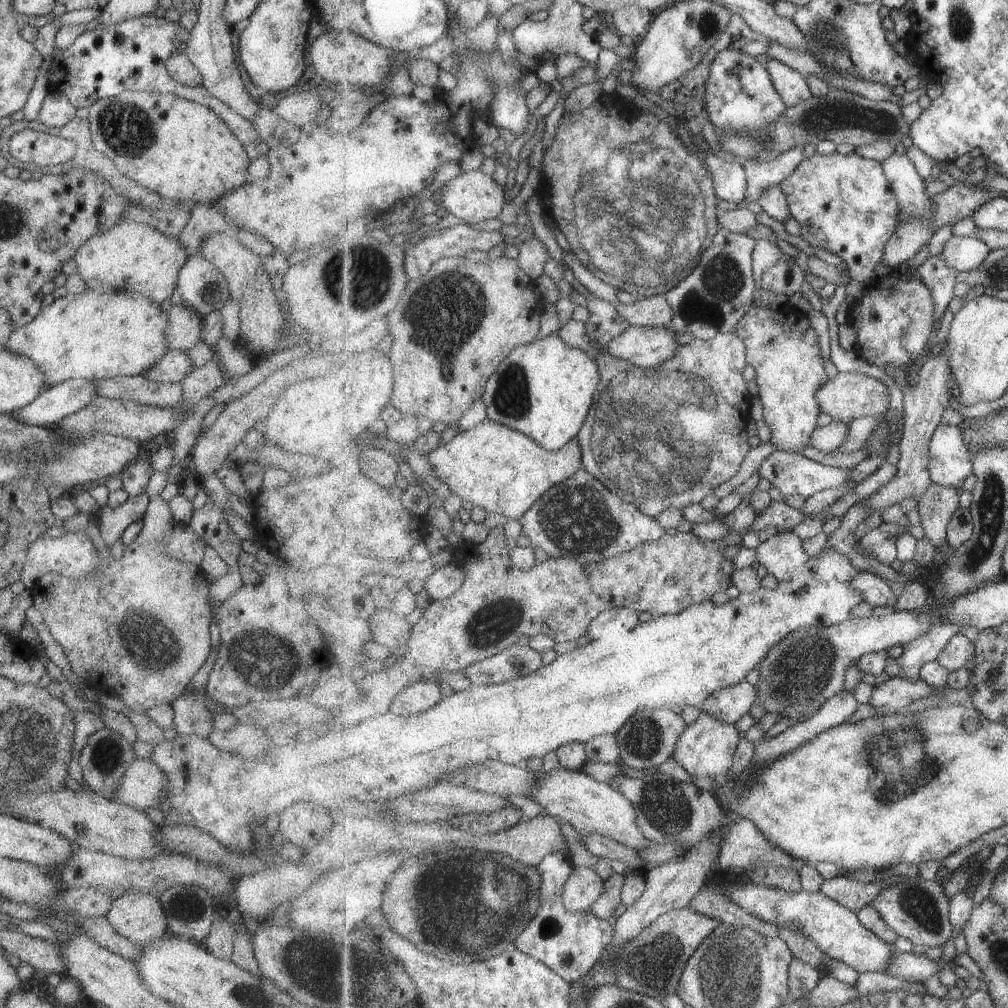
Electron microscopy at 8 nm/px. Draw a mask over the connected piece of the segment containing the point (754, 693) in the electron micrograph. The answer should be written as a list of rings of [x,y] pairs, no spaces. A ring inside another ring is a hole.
[[[743,680],[740,684],[717,690],[709,696],[702,711],[708,711],[730,724],[737,724],[751,714],[759,696],[757,685]]]

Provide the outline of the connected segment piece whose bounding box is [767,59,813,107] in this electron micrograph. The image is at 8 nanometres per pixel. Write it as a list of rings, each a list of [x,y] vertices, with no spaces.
[[[770,59],[767,67],[789,107],[812,98],[813,88],[802,72],[778,59]]]

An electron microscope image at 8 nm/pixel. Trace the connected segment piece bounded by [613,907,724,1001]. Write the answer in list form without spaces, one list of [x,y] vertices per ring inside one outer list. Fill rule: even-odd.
[[[690,907],[674,909],[663,914],[632,943],[624,947],[616,959],[613,959],[619,974],[618,985],[653,996],[660,1001],[670,996],[672,992],[678,994],[690,959],[702,943],[723,923],[720,919],[702,914]]]

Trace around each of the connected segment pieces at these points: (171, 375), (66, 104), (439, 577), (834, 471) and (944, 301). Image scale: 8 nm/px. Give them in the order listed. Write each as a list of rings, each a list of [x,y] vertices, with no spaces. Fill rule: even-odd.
[[[170,349],[149,371],[142,375],[154,382],[181,383],[193,370],[192,359],[186,351]]]
[[[49,91],[36,120],[44,123],[48,128],[60,128],[76,117],[76,110],[77,108],[62,92]]]
[[[459,563],[440,568],[426,581],[425,589],[431,598],[446,600],[454,596],[466,582],[467,574]]]
[[[776,451],[764,460],[760,467],[760,475],[776,486],[784,496],[802,494],[806,499],[826,489],[837,489],[846,484],[853,474],[852,469],[833,467],[807,458],[799,452]]]
[[[942,253],[929,257],[920,268],[923,279],[930,285],[937,300],[935,317],[938,321],[946,314],[950,302],[956,296],[954,290],[959,282],[960,272],[947,263],[946,257]]]

